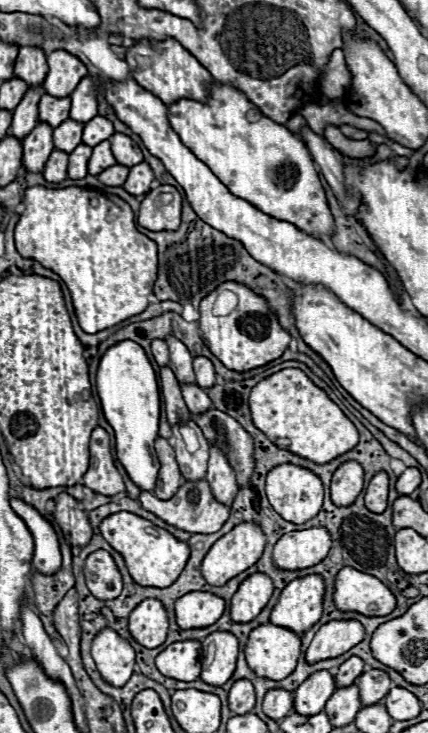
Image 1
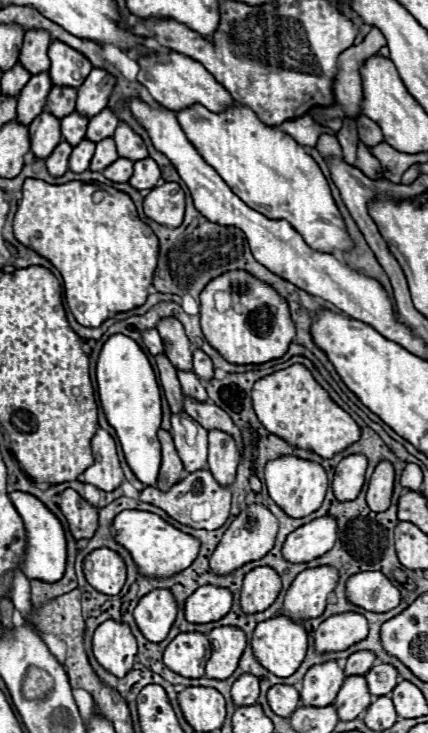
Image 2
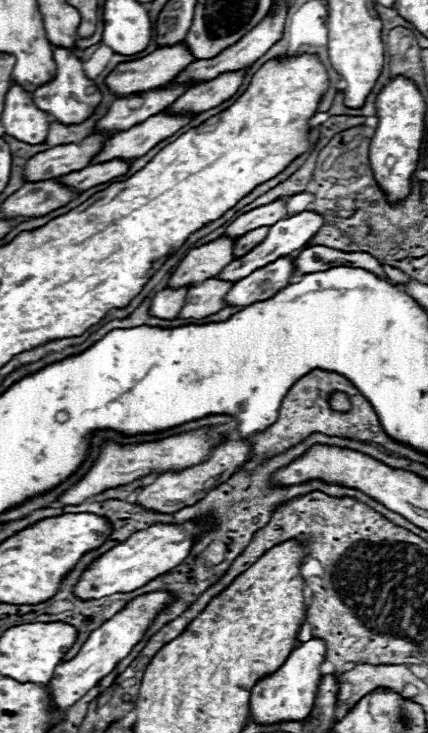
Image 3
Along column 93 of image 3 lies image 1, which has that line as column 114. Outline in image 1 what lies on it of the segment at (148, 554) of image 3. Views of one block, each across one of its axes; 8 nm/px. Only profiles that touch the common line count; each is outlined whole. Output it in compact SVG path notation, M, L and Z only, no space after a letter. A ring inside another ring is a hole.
M96 550L86 558L84 576L88 590L98 600L114 600L122 592L122 576L112 556L104 550Z

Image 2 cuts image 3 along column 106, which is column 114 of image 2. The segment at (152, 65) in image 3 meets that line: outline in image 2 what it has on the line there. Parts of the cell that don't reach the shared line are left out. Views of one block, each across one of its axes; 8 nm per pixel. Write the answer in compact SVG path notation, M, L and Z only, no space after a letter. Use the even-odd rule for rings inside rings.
M94 68L90 76L84 80L84 84L78 88L76 110L88 118L96 116L100 110L106 108L114 84L116 78L110 72L102 68Z

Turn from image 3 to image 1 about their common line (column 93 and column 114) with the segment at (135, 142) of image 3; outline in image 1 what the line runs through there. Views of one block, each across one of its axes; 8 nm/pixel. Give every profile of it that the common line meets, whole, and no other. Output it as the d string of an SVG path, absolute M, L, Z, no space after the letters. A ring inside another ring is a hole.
M100 142L98 146L94 146L92 156L88 160L88 174L98 176L100 172L104 172L104 168L110 168L112 164L116 164L116 160L110 152L110 142Z

